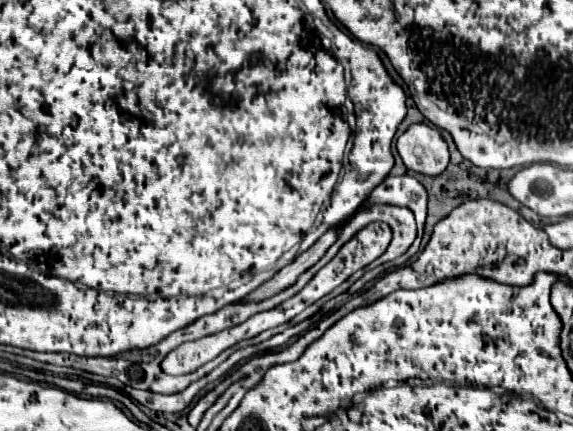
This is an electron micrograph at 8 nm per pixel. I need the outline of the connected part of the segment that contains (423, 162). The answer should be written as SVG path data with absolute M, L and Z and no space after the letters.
M412 124L396 142L398 154L408 170L436 176L448 166L448 146L436 128Z

